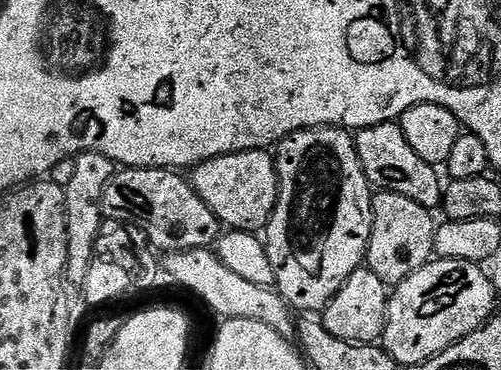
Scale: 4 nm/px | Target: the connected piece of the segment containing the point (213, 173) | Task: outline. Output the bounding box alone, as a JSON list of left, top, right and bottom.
[190,149,280,231]

